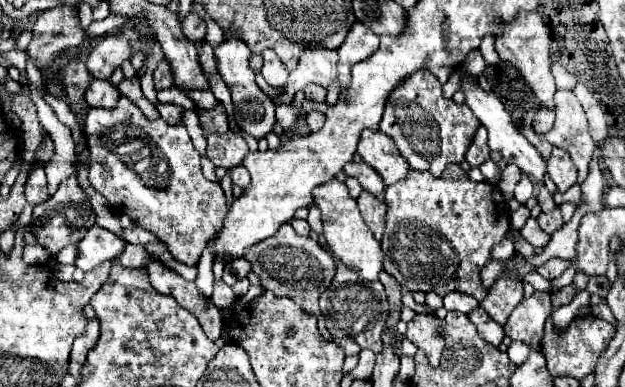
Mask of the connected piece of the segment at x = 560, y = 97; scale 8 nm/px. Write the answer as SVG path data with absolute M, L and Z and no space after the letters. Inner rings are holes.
M561 89L555 93L555 113L555 125L545 137L551 145L561 147L571 155L579 169L577 183L583 183L589 175L591 155L595 151L595 143L587 131L585 111L571 91Z

